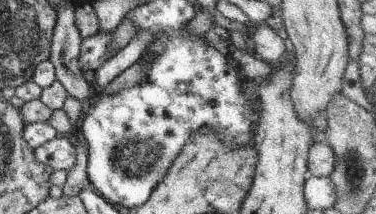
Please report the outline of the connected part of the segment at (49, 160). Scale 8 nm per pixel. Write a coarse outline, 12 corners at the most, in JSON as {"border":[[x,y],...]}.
{"border":[[57,135],[32,150],[36,162],[51,170],[75,163],[75,148]]}

